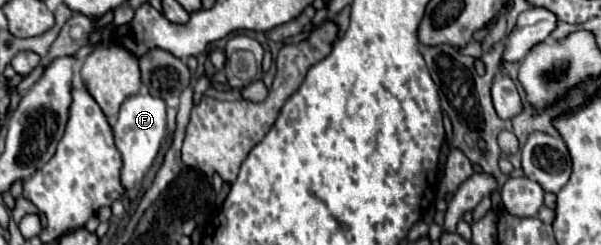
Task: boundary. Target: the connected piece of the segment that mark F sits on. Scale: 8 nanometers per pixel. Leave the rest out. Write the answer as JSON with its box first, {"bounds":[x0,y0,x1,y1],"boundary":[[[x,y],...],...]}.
{"bounds":[113,95,167,191],"boundary":[[[131,95],[123,101],[119,109],[119,119],[113,127],[115,133],[115,145],[123,155],[123,169],[121,169],[121,185],[129,191],[133,189],[143,175],[149,171],[155,155],[159,153],[161,141],[167,133],[167,121],[165,121],[165,101],[153,95]]]}

